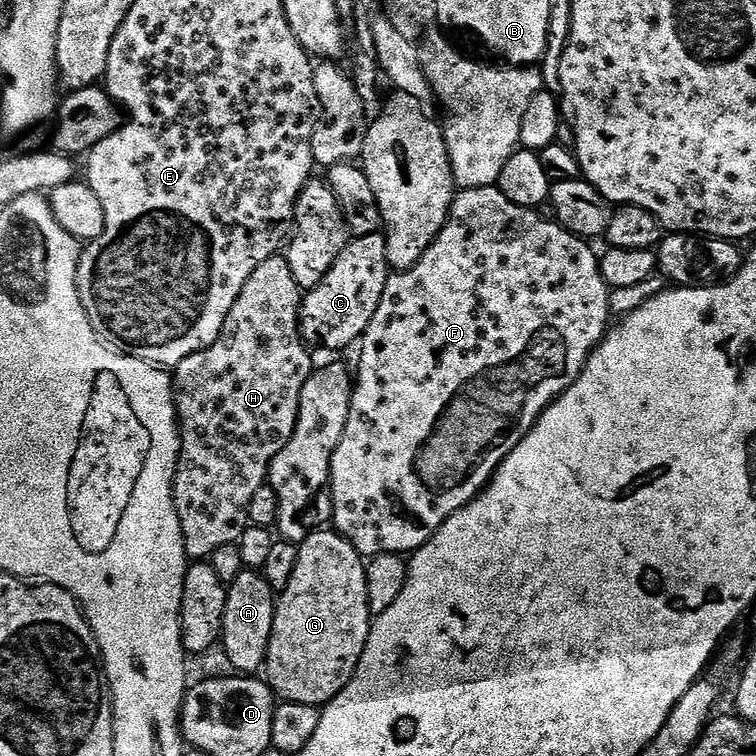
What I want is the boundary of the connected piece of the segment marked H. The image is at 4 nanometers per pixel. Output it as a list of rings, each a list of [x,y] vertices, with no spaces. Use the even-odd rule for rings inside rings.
[[[277,254],[266,258],[257,266],[254,274],[250,274],[250,278],[242,286],[230,314],[226,318],[224,329],[220,332],[220,337],[214,342],[214,346],[190,354],[190,358],[186,358],[176,365],[171,373],[172,401],[176,404],[176,419],[180,429],[180,457],[176,463],[176,477],[172,483],[172,497],[174,498],[174,506],[178,510],[178,522],[182,526],[184,549],[193,561],[203,561],[205,558],[211,557],[212,552],[218,550],[220,546],[236,544],[240,541],[245,528],[250,524],[254,494],[258,494],[259,488],[266,484],[268,467],[272,464],[272,459],[276,457],[278,450],[282,450],[282,446],[286,446],[286,442],[290,442],[290,438],[294,434],[294,426],[298,422],[302,386],[306,386],[306,382],[314,371],[311,356],[313,353],[300,336],[301,299],[302,290],[290,270],[287,255]]]

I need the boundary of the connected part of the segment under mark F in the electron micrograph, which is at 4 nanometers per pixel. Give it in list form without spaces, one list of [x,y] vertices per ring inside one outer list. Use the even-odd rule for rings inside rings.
[[[499,187],[491,188],[466,188],[457,191],[456,196],[452,200],[452,212],[448,216],[447,222],[442,226],[442,230],[438,234],[438,238],[426,250],[426,254],[422,254],[422,258],[418,258],[418,262],[412,268],[396,270],[388,277],[385,284],[384,293],[381,300],[378,302],[377,310],[374,311],[374,316],[370,322],[370,326],[364,331],[362,339],[359,341],[358,349],[360,348],[360,365],[354,368],[354,387],[352,389],[352,401],[350,402],[350,410],[346,418],[346,430],[342,434],[342,438],[338,442],[338,446],[332,455],[332,478],[330,481],[330,493],[332,492],[332,520],[335,531],[340,535],[345,536],[360,553],[361,557],[371,558],[382,554],[383,552],[395,552],[397,554],[411,554],[420,548],[431,536],[440,529],[454,513],[462,510],[471,500],[483,492],[484,487],[495,474],[498,466],[506,457],[512,453],[514,446],[518,446],[518,442],[522,442],[522,438],[526,436],[533,426],[536,425],[536,420],[545,410],[552,405],[557,398],[573,382],[582,374],[582,370],[586,366],[586,362],[590,358],[590,354],[604,339],[609,331],[610,313],[608,311],[608,283],[602,278],[600,273],[600,261],[597,253],[592,253],[592,248],[587,239],[574,235],[572,232],[567,232],[559,222],[544,216],[539,216],[541,213],[535,208],[523,208],[514,202],[510,202],[510,198],[506,198],[506,194],[500,192]]]

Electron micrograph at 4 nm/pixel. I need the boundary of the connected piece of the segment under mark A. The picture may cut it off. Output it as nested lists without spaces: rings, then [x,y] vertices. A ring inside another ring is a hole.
[[[243,570],[235,581],[227,585],[228,597],[224,611],[222,648],[235,671],[240,674],[256,674],[265,667],[270,646],[270,634],[274,626],[277,597],[267,578],[256,570]]]

